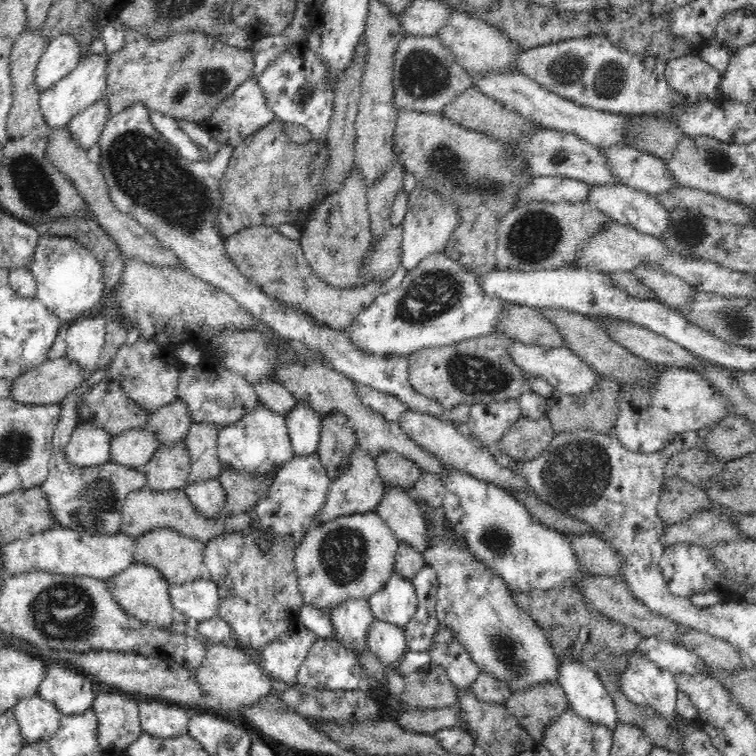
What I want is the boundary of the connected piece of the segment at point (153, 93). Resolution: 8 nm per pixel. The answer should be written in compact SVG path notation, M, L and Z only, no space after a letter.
M130 27L123 30L125 45L110 54L107 69L106 90L102 99L106 99L112 115L120 114L124 108L139 102L151 112L160 112L176 120L189 120L201 124L214 114L220 102L230 96L243 82L253 76L255 58L249 48L236 48L202 31L178 31L164 35L159 39L150 39L144 31Z

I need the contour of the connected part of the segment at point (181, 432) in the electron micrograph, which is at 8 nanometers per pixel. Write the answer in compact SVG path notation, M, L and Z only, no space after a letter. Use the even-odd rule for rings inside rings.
M180 399L152 413L146 420L146 429L158 437L162 445L184 443L192 424L187 405Z

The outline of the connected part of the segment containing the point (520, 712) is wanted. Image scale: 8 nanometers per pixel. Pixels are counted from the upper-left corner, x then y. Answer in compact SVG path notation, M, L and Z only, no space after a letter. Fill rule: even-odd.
M556 681L511 691L504 704L507 711L530 733L536 745L542 742L543 732L550 721L570 705L564 689Z

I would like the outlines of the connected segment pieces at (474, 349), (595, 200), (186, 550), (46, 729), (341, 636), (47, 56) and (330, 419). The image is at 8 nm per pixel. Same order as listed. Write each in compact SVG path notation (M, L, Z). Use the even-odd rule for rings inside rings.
M505 333L456 342L454 345L422 348L409 355L409 381L424 397L434 399L448 412L456 406L488 405L519 399L528 386L524 372L508 353L511 339Z
M610 184L610 186L590 185L588 192L588 203L606 213L611 220L619 222L622 226L635 228L642 234L650 234L660 239L670 226L670 213L662 206L655 196L630 188L622 184Z
M160 527L140 535L136 541L133 562L156 567L168 584L182 585L201 578L200 566L203 564L205 544L198 539Z
M38 694L32 698L22 698L14 706L13 713L26 744L50 738L58 730L62 717L54 704Z
M349 598L331 610L331 621L336 638L346 645L356 656L367 646L367 630L374 620L369 598Z
M63 34L48 42L38 62L34 80L40 94L68 76L78 66L80 59L80 45L72 35Z
M340 412L321 418L320 436L317 453L328 476L333 479L341 473L345 467L343 462L358 445L357 436L348 424L348 418Z

